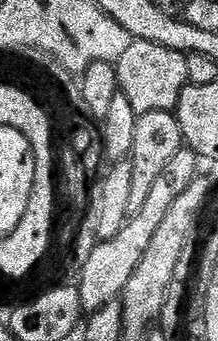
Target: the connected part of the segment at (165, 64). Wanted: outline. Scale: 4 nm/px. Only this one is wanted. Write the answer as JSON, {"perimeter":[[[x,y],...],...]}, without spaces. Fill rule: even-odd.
{"perimeter":[[[131,39],[128,50],[116,61],[118,87],[121,95],[132,102],[132,110],[138,117],[153,112],[174,112],[178,107],[182,91],[190,84],[188,78],[187,53],[177,52],[156,42]]]}

